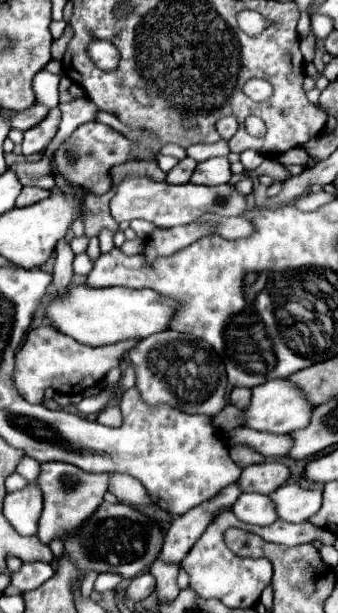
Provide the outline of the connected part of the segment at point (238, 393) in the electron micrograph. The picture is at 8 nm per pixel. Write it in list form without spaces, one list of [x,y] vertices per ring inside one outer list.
[[[234,388],[230,394],[230,402],[238,408],[246,408],[250,402],[250,388]]]

